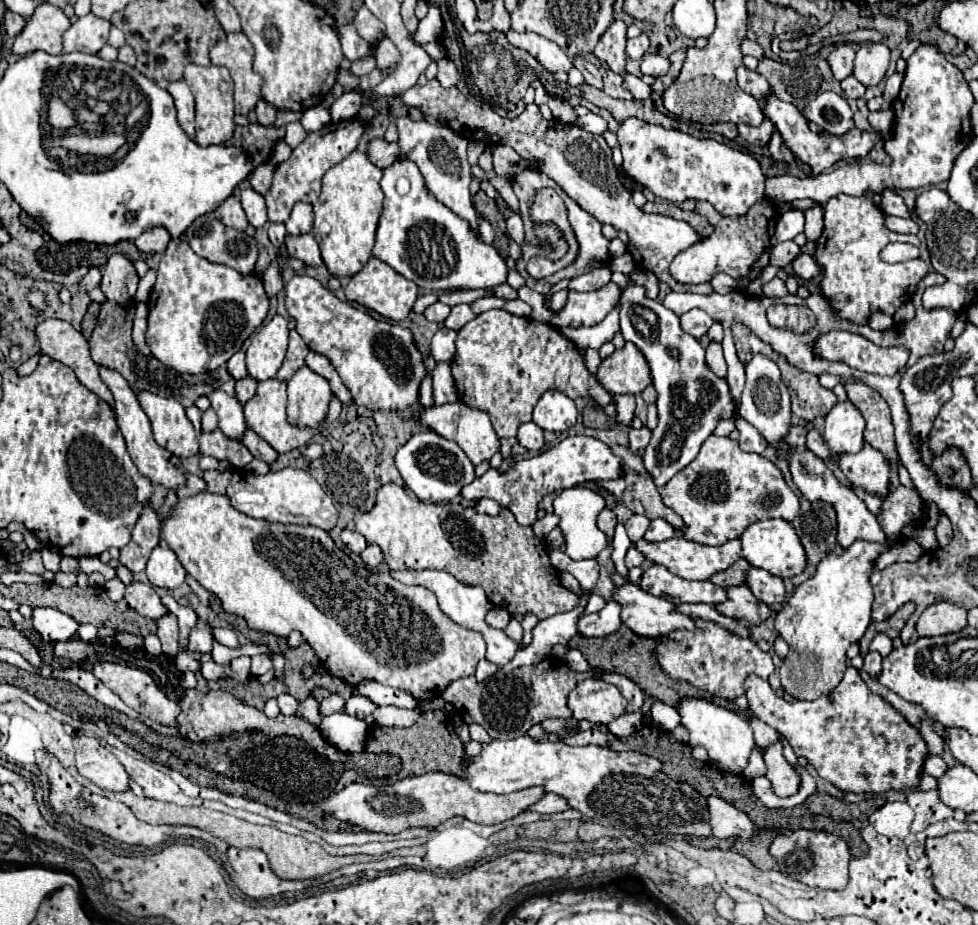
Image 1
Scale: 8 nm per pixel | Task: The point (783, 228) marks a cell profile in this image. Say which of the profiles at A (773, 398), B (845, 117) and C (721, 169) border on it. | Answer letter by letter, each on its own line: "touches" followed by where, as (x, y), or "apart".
A: apart
B: apart
C: apart

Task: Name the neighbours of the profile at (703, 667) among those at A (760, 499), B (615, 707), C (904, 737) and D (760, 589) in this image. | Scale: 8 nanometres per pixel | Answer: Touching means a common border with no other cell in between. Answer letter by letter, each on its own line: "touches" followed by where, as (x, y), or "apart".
A: apart
B: apart
C: touches (745, 678)
D: apart

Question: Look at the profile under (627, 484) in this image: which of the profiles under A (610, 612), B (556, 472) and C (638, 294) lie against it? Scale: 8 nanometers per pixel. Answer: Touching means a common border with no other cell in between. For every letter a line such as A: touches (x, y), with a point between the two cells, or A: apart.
A: apart
B: touches (622, 467)
C: touches (649, 473)

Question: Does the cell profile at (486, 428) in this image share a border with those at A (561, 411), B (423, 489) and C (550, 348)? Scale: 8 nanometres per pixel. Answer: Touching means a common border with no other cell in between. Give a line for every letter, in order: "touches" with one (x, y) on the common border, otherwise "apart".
A: apart
B: touches (453, 441)
C: touches (485, 413)

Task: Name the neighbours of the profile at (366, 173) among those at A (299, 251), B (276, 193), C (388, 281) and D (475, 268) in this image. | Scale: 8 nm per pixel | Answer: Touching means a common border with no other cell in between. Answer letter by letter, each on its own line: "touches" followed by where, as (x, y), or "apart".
A: touches (318, 246)
B: touches (327, 171)
C: touches (362, 267)
D: touches (380, 213)

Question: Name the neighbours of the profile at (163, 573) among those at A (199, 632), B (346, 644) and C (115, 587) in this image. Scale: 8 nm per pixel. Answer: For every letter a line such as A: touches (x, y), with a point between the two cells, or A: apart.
A: apart
B: touches (177, 558)
C: apart

